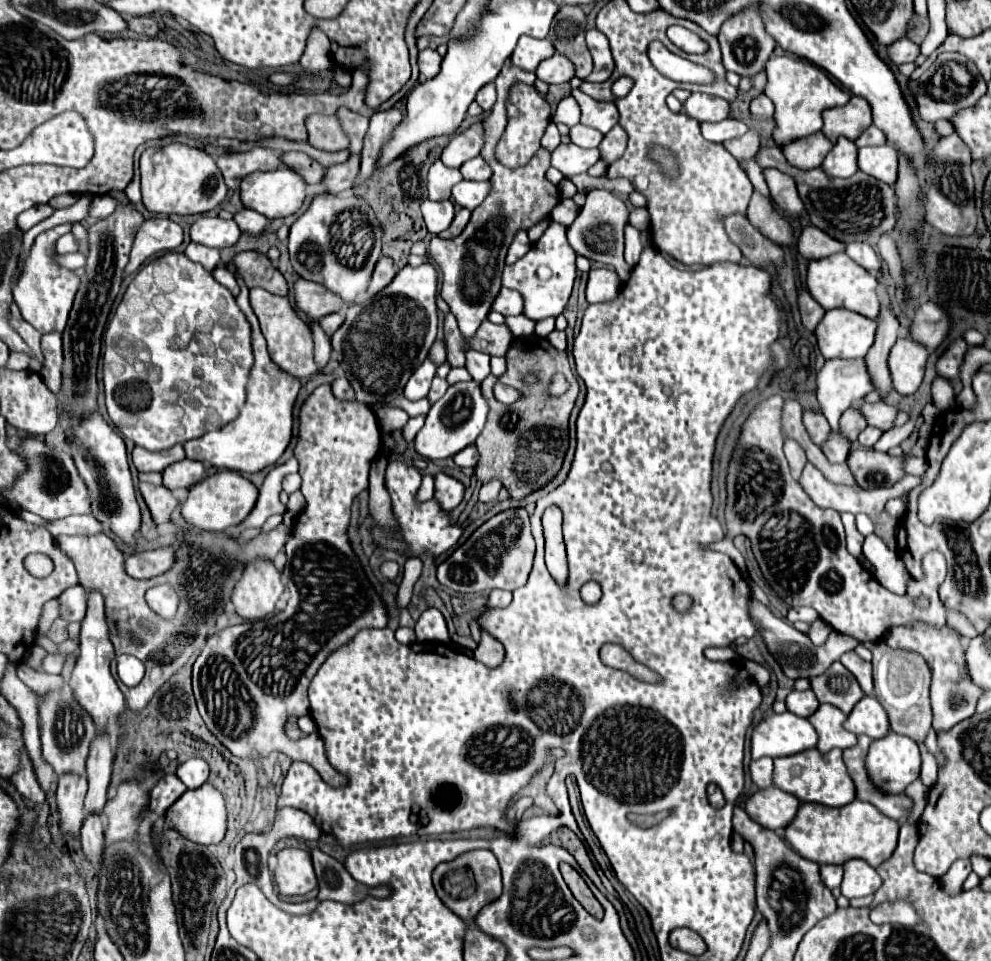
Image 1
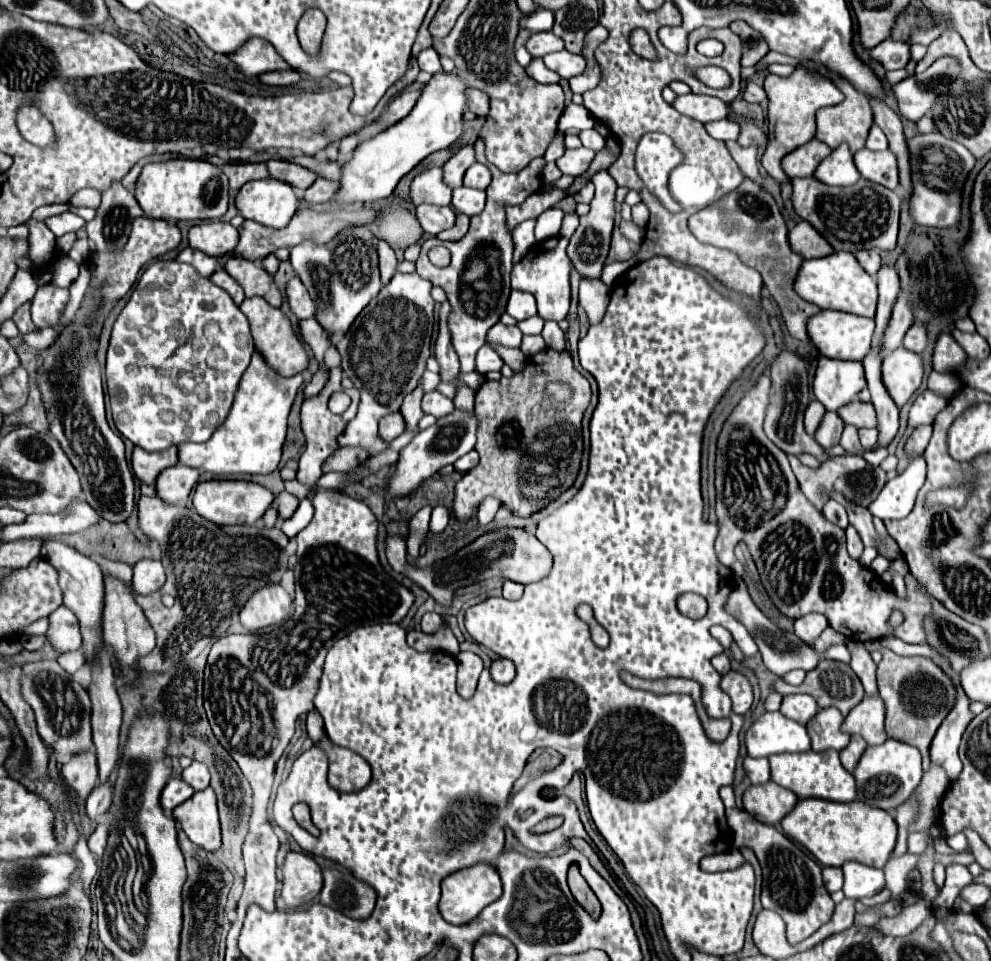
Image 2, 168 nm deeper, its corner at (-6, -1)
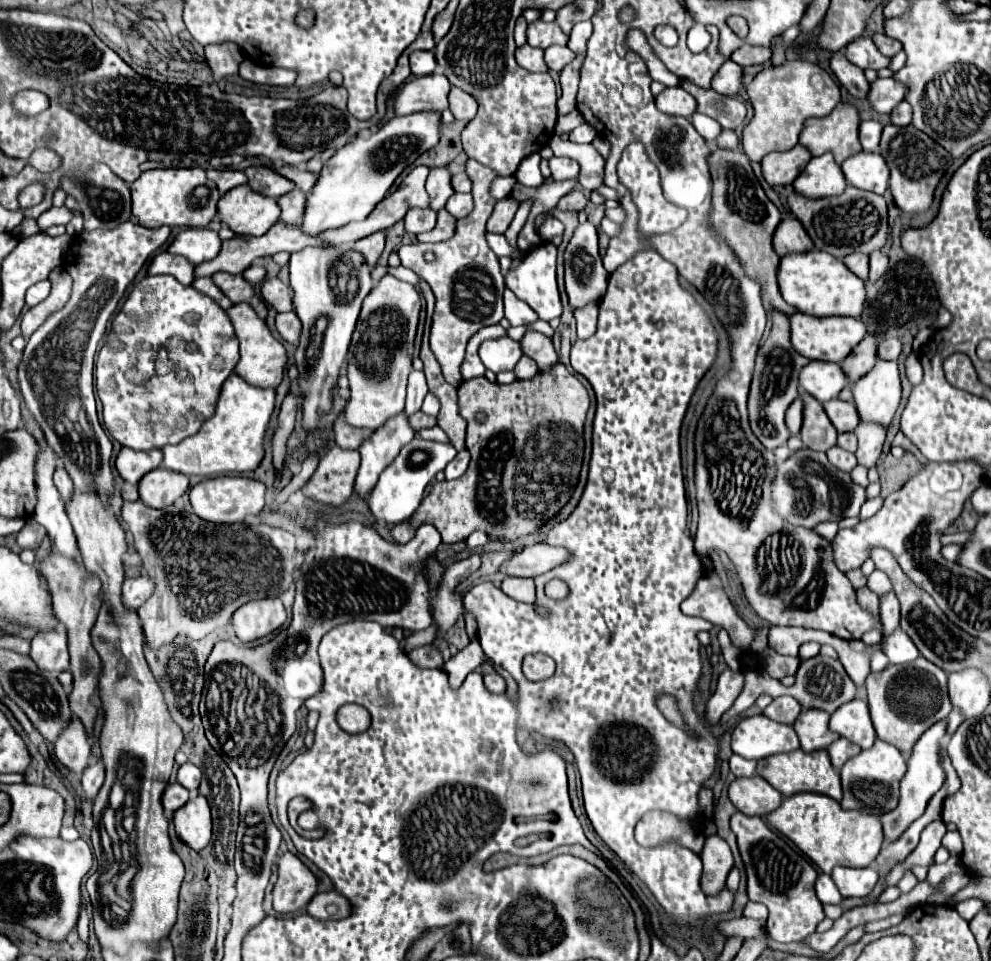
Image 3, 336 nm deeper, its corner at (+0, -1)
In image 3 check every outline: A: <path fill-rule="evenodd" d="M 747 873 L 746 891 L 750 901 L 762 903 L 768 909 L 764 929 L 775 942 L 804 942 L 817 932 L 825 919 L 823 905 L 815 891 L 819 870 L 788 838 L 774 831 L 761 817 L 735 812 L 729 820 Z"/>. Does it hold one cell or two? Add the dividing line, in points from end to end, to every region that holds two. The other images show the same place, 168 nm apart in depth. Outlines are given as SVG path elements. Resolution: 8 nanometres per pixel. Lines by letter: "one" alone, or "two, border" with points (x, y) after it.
A: one

